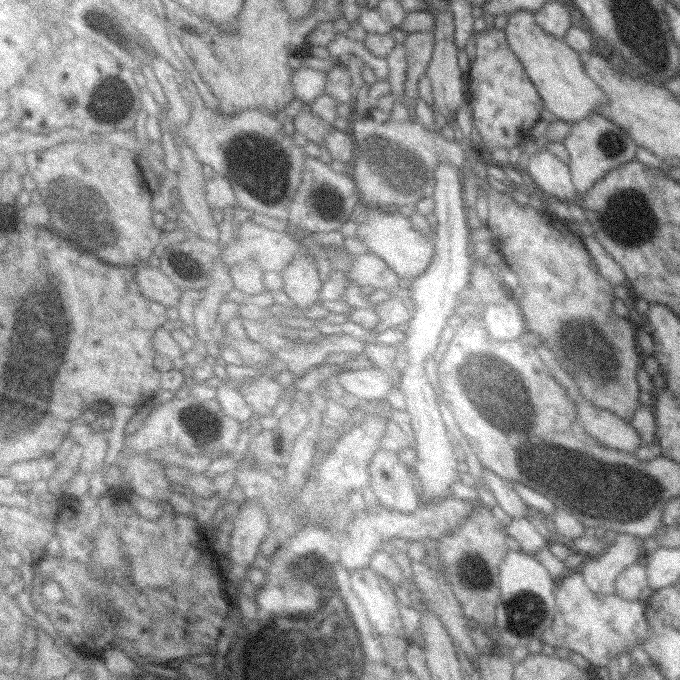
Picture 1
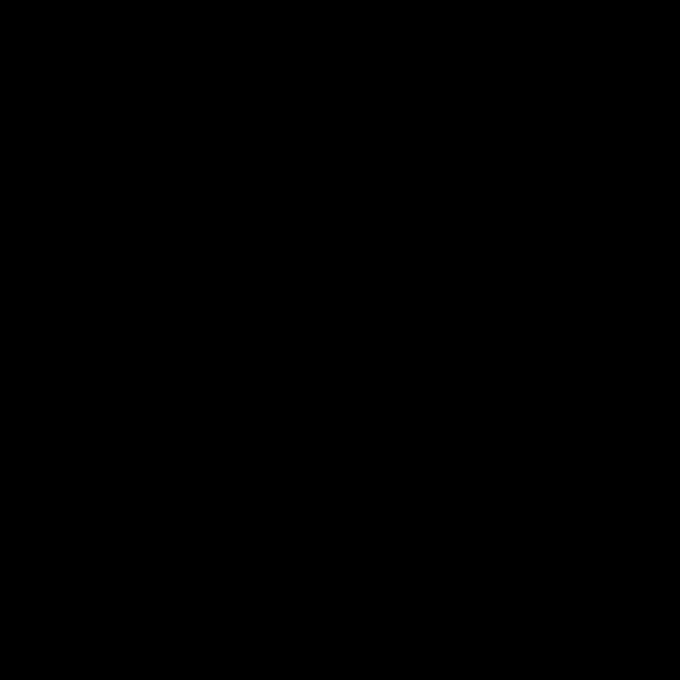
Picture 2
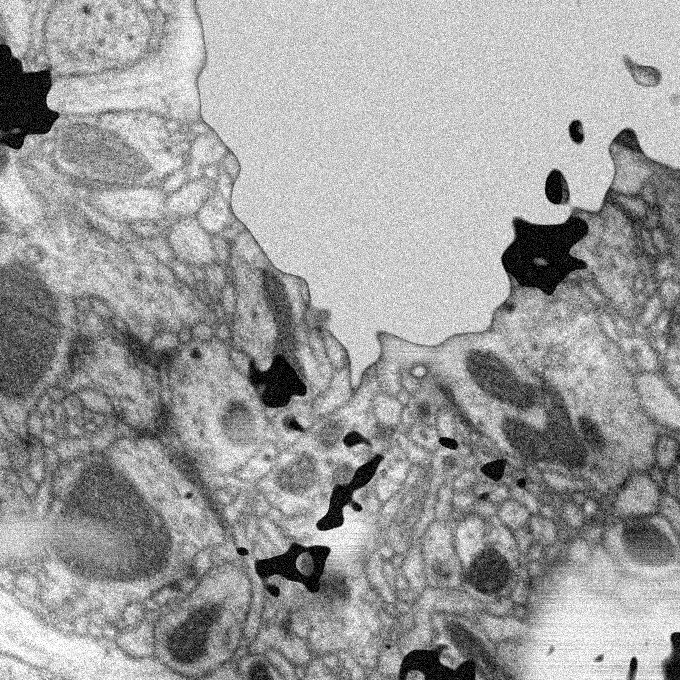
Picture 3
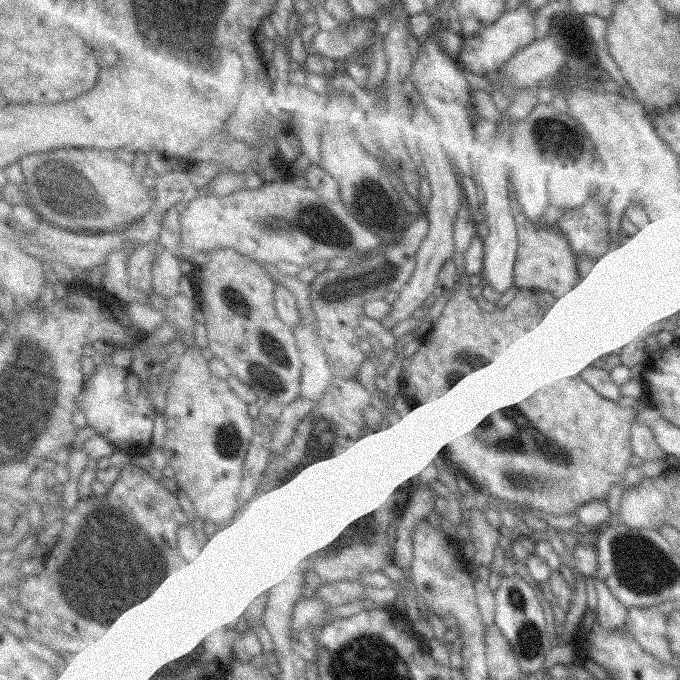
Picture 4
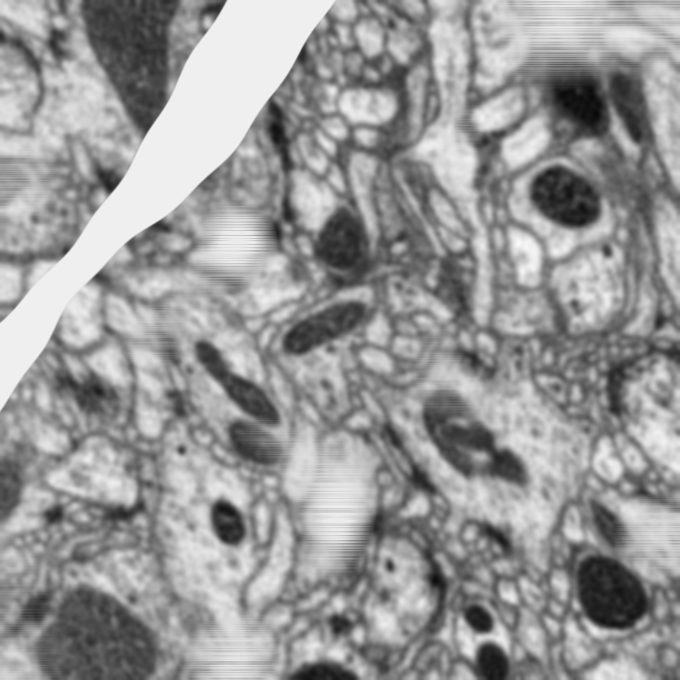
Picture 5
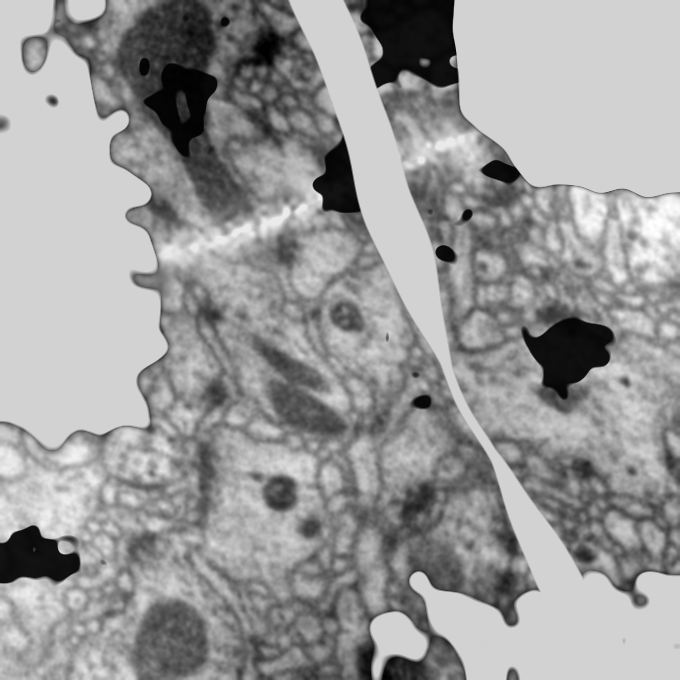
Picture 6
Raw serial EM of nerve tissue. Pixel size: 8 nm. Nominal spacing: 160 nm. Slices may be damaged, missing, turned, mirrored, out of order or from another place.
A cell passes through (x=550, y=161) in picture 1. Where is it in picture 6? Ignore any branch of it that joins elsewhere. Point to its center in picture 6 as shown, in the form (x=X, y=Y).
(x=591, y=209)

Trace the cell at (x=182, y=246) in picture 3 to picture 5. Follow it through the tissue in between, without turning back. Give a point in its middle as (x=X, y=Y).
(x=122, y=319)

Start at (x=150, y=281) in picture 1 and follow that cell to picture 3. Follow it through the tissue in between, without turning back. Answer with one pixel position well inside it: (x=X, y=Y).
(x=142, y=203)

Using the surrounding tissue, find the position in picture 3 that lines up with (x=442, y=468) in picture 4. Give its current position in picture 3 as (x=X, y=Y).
(x=438, y=420)

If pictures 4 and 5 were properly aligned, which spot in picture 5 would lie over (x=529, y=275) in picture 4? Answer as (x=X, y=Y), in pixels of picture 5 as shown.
(x=524, y=324)

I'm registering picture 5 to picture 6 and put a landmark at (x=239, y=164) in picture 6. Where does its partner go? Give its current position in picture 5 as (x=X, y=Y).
(x=236, y=173)

